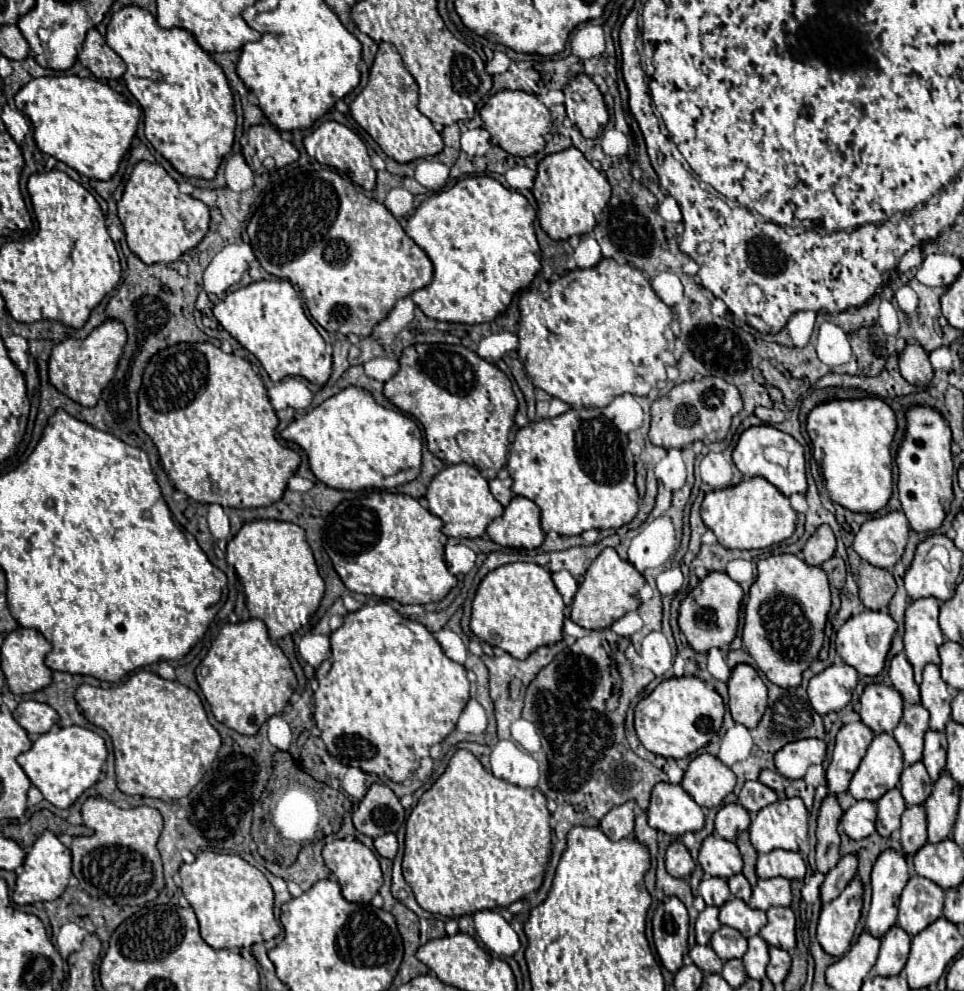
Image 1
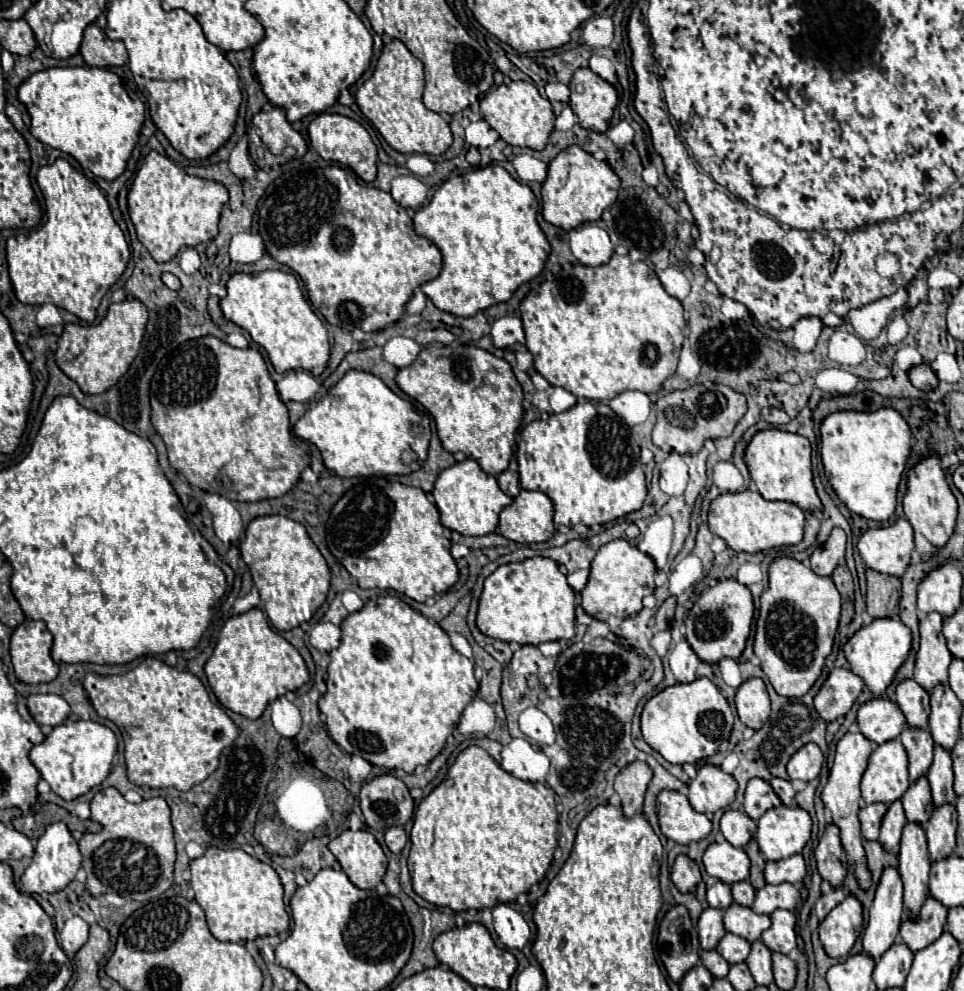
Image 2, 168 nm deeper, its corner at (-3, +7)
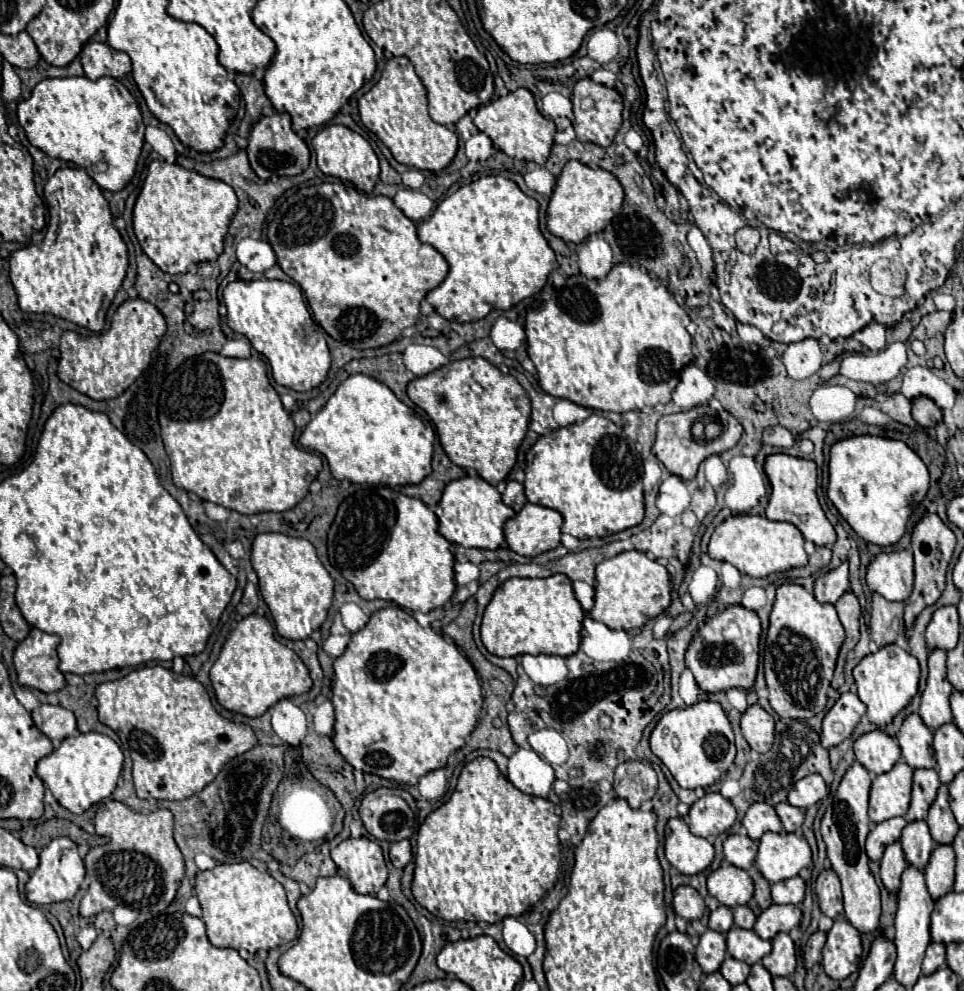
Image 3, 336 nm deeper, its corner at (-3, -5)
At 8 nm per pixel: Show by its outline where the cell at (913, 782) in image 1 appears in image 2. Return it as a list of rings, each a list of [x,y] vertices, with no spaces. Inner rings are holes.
[[[926,778],[916,780],[906,794],[902,796],[902,806],[904,806],[904,814],[906,820],[912,824],[920,824],[926,826],[926,822],[932,816],[934,804],[932,804],[932,794],[930,794],[930,784]]]

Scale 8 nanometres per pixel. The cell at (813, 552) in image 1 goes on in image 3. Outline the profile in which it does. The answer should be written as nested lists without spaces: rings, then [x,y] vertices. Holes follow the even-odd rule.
[[[846,560],[838,568],[828,570],[826,574],[818,576],[814,584],[814,596],[820,602],[834,604],[848,590],[850,590],[850,584],[848,584],[848,562]]]

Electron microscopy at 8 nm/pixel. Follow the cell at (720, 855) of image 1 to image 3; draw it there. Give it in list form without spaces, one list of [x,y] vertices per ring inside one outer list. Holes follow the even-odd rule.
[[[722,862],[722,866],[708,876],[708,892],[722,906],[734,908],[738,904],[746,904],[752,898],[754,884],[746,870]]]

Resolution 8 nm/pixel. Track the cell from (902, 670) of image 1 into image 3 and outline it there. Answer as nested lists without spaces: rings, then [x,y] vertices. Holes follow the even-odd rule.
[[[914,712],[904,718],[902,728],[896,736],[902,756],[912,768],[934,768],[934,748],[932,748],[932,730],[924,724],[924,720]]]

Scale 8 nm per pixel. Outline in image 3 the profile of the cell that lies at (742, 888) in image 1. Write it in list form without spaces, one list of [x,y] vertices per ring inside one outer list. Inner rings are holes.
[[[736,906],[732,912],[734,912],[734,924],[736,926],[748,928],[748,930],[754,926],[756,916],[754,916],[754,912],[748,906]]]

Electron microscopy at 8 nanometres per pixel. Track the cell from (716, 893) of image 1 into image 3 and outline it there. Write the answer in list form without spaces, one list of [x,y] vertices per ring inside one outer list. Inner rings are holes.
[[[718,906],[716,910],[710,912],[710,920],[708,920],[710,928],[716,928],[716,932],[728,932],[734,926],[732,920],[732,910],[728,906]]]

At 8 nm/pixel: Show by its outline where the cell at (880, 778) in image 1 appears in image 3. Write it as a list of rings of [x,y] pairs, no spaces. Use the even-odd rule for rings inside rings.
[[[898,760],[892,770],[878,774],[870,790],[870,820],[884,822],[894,816],[906,816],[912,790],[912,768]]]

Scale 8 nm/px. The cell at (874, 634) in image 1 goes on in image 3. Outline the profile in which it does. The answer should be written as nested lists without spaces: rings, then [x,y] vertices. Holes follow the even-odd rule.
[[[888,644],[888,646],[882,646],[878,652],[864,656],[860,664],[852,670],[852,676],[856,680],[858,696],[868,708],[870,722],[874,722],[878,728],[884,728],[918,692],[920,666],[910,652],[906,652],[896,644]]]

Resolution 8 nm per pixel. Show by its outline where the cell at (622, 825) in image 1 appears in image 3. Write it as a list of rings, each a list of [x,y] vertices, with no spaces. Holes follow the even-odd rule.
[[[628,760],[616,768],[614,792],[618,798],[624,798],[634,810],[638,810],[642,802],[650,800],[656,794],[656,788],[658,780],[650,764]]]

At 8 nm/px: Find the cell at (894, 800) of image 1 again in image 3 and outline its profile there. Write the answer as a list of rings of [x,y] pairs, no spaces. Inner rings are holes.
[[[892,842],[890,846],[886,846],[884,856],[880,860],[880,876],[884,886],[890,892],[898,892],[900,888],[900,874],[906,868],[906,858],[904,858],[904,850],[900,846],[900,842]]]

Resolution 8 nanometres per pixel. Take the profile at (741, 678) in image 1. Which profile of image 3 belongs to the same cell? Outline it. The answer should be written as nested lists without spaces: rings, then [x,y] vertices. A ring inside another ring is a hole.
[[[752,704],[742,714],[740,724],[750,748],[756,752],[768,752],[774,740],[774,718],[760,704]]]

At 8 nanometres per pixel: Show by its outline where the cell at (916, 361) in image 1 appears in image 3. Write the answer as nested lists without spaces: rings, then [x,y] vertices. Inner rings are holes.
[[[918,396],[912,400],[912,416],[920,426],[930,428],[942,420],[942,410],[936,406],[934,400],[926,396]]]

